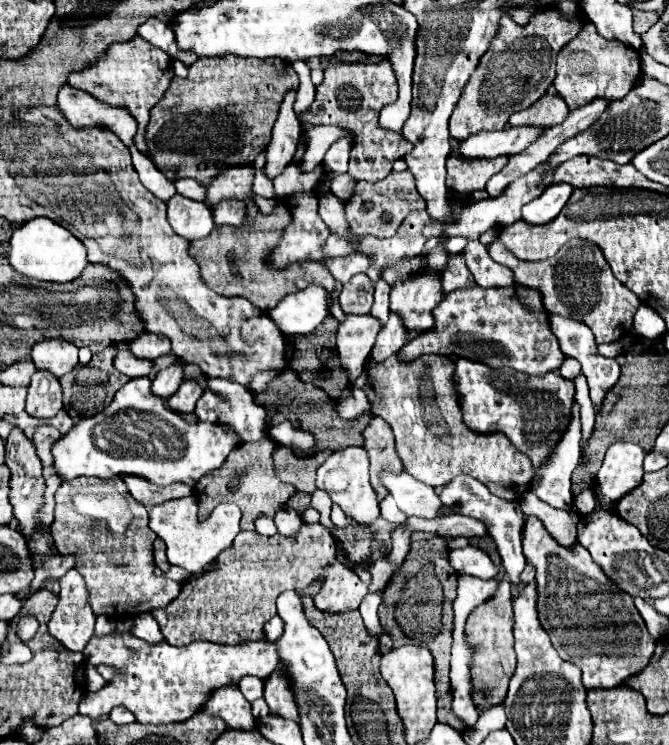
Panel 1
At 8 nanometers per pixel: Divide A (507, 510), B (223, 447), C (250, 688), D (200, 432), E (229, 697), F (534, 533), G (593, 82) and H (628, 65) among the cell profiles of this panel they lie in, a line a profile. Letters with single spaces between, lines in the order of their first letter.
A
B D
C
E
F
G H

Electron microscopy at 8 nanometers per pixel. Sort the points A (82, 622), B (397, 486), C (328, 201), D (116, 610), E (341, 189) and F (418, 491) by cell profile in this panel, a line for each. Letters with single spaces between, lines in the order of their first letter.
A
B F
C
D
E

